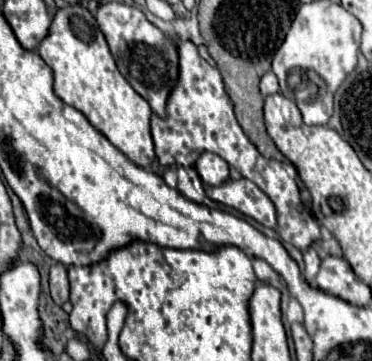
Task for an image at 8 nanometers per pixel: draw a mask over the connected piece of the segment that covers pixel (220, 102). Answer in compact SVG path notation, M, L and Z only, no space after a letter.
M176 39L178 43L178 83L168 95L166 117L152 113L152 137L154 151L162 165L182 165L192 167L200 153L212 151L220 155L228 165L236 167L242 177L252 179L274 203L278 211L278 235L280 239L296 245L298 249L308 249L312 241L320 239L320 225L312 221L312 214L304 207L296 185L296 169L288 161L266 159L258 153L254 143L244 135L236 121L232 101L224 91L222 77L216 67L198 55L192 41Z

